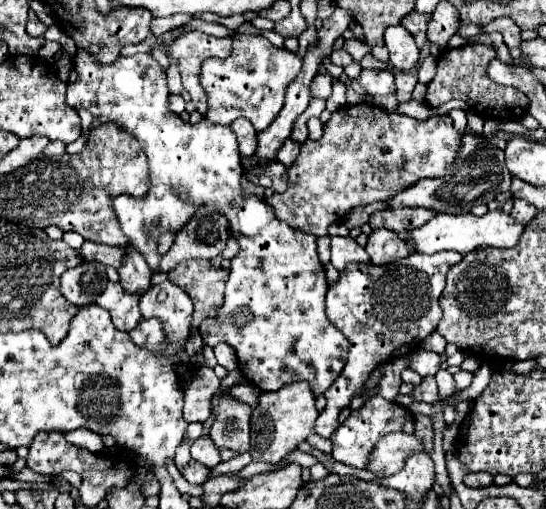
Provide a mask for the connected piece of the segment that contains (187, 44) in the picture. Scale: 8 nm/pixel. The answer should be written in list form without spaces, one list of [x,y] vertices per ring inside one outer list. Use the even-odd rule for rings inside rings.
[[[188,32],[172,44],[172,58],[178,62],[182,84],[190,92],[192,102],[202,116],[206,116],[206,94],[200,86],[200,66],[208,58],[230,56],[230,48],[230,38],[216,38],[202,32]]]

